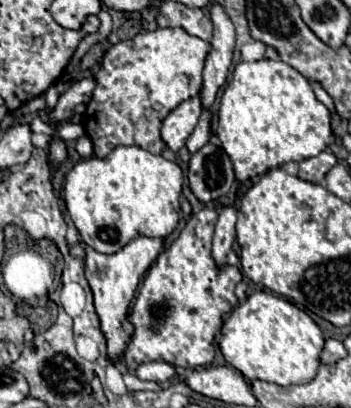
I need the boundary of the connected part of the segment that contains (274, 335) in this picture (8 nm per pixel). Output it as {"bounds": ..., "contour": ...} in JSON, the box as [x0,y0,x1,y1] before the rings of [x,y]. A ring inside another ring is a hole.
{"bounds":[218,291,324,385],"contour":[[[256,291],[224,321],[218,345],[224,359],[250,381],[260,379],[276,385],[310,383],[320,367],[324,333],[310,315],[288,299],[268,291]]]}

